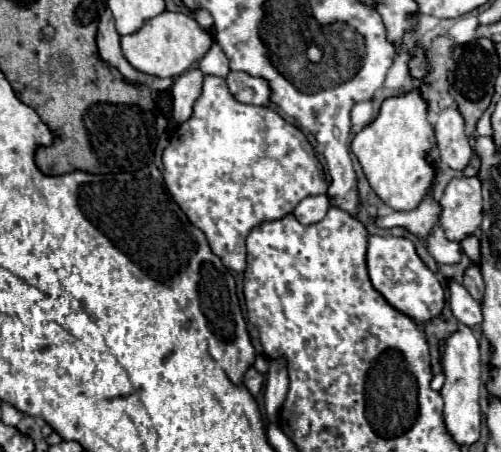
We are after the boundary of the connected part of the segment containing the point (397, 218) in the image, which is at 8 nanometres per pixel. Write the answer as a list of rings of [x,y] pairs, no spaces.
[[[427,195],[417,209],[409,211],[409,215],[387,215],[387,217],[373,217],[375,227],[379,229],[387,229],[387,227],[395,227],[401,225],[405,229],[409,229],[411,233],[415,233],[417,237],[425,239],[431,229],[437,225],[437,215],[439,215],[439,205],[431,199],[431,195]]]

